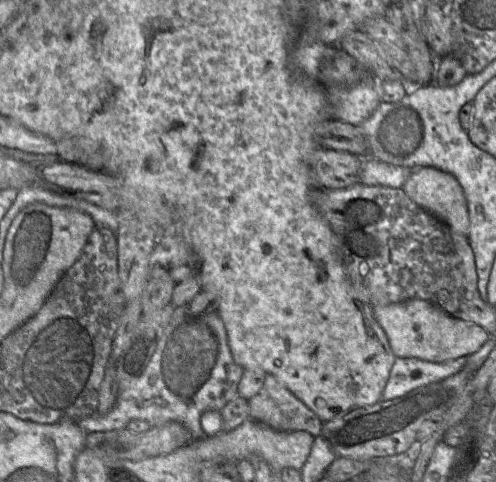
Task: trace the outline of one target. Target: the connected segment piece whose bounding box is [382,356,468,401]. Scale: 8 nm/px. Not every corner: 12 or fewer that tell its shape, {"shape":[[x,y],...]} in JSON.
{"shape":[[468,356],[447,362],[396,357],[382,400],[450,377]]}

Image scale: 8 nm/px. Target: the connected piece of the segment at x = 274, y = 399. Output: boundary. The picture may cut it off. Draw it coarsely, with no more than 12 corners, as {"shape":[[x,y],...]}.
{"shape":[[272,374],[249,418],[278,431],[321,436],[324,423]]}

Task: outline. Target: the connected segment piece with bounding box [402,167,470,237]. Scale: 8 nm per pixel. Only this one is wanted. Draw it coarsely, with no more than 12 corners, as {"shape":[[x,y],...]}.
{"shape":[[413,169],[402,189],[468,237],[467,201],[453,175]]}

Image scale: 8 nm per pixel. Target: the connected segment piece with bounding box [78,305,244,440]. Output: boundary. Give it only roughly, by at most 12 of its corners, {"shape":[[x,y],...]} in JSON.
{"shape":[[187,306],[143,373],[118,386],[86,432],[174,421],[201,416],[238,396],[244,369],[214,311]]}

